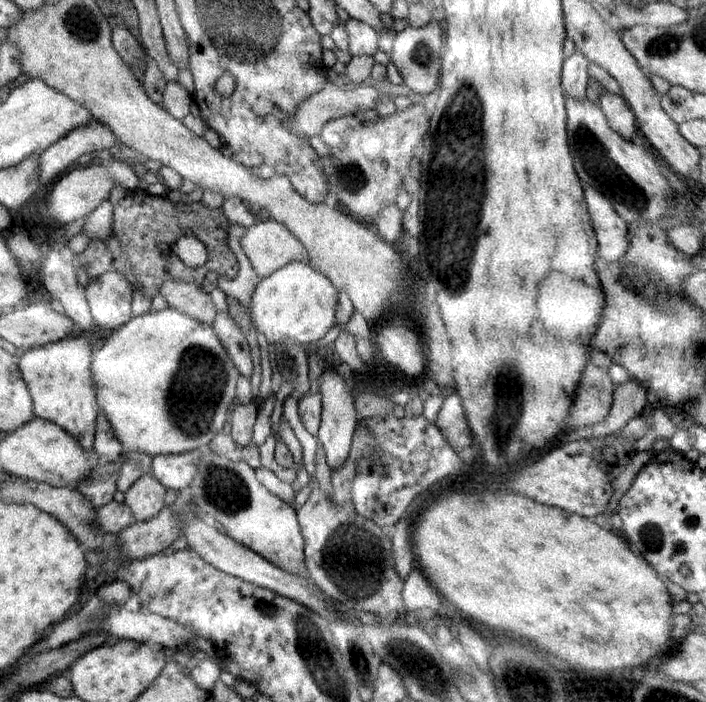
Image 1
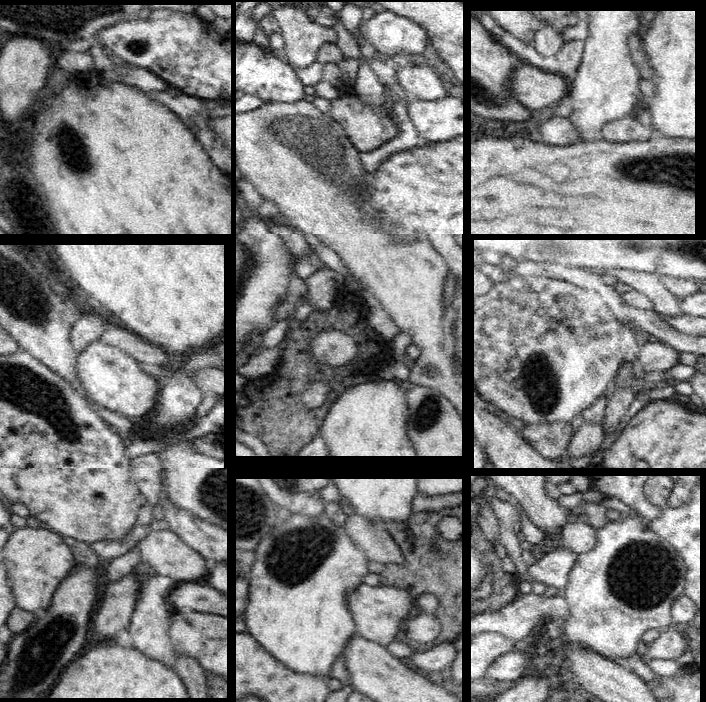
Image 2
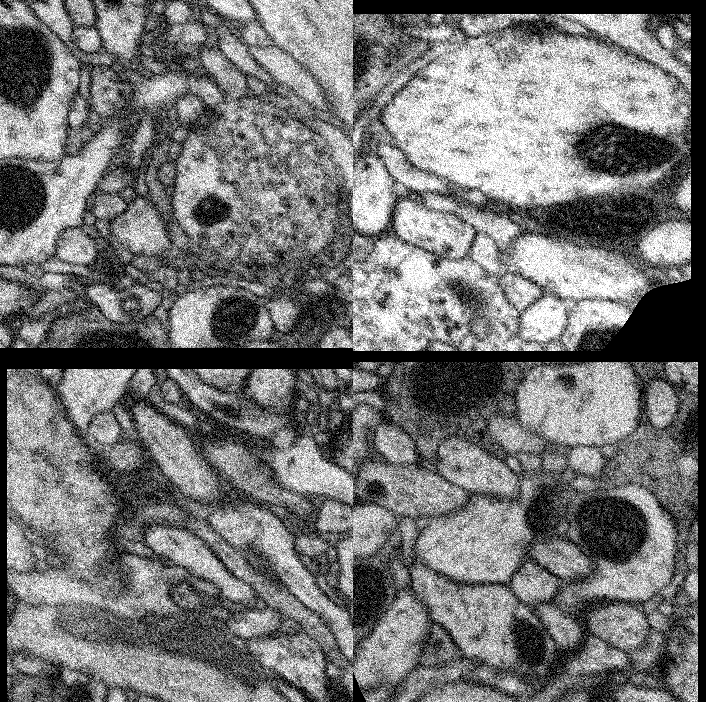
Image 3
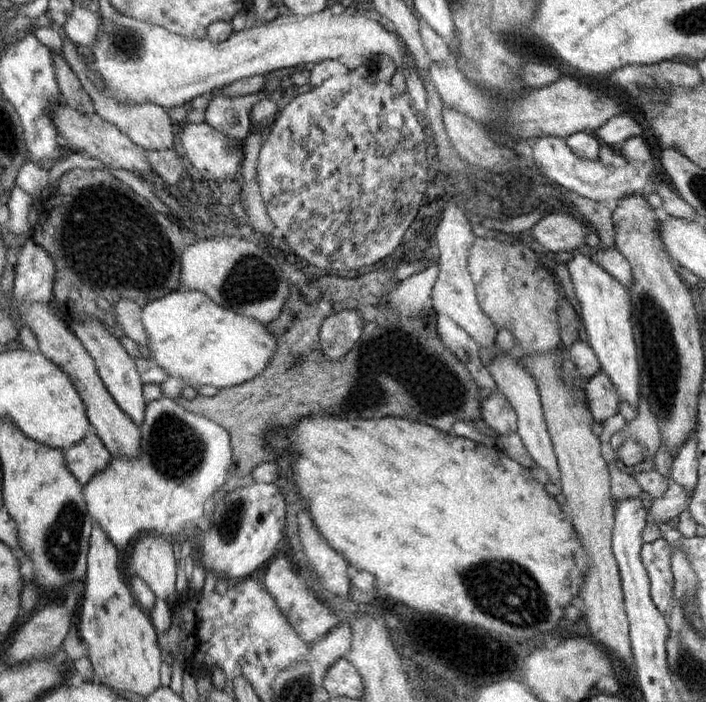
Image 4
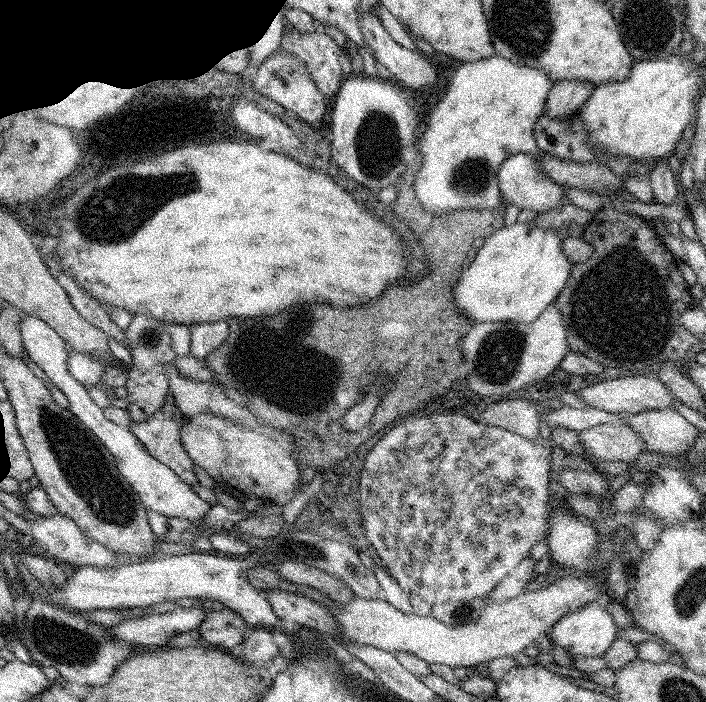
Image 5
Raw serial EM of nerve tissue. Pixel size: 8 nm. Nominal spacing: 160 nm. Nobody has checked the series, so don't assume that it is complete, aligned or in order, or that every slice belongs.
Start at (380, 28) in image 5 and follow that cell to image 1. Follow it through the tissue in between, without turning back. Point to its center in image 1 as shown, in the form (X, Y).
(146, 498)

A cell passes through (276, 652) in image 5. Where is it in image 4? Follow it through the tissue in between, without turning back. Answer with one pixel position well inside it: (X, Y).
(618, 129)

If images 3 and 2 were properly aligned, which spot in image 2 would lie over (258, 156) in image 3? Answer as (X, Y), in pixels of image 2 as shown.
(568, 342)

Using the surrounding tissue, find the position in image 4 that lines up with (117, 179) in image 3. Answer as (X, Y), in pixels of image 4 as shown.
(236, 94)

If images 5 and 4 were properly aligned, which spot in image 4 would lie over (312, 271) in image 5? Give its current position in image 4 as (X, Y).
(353, 433)

